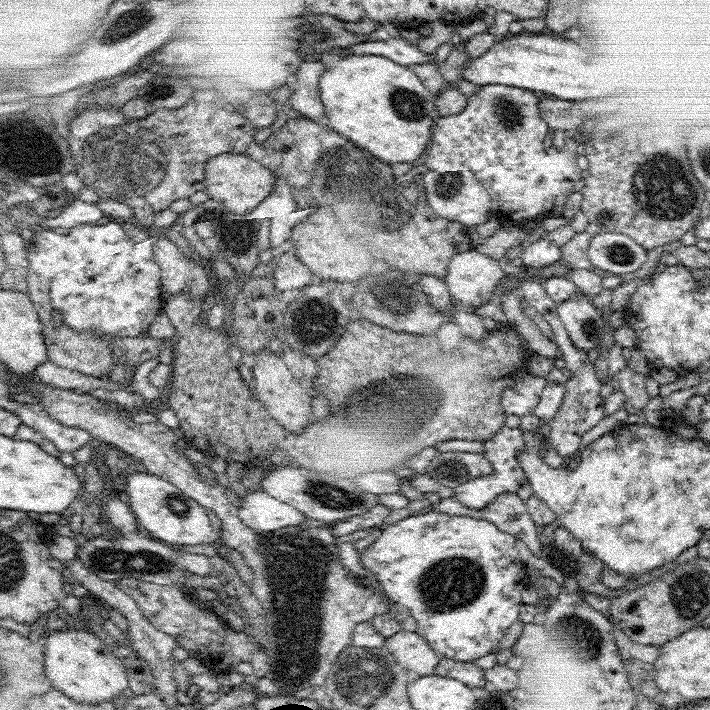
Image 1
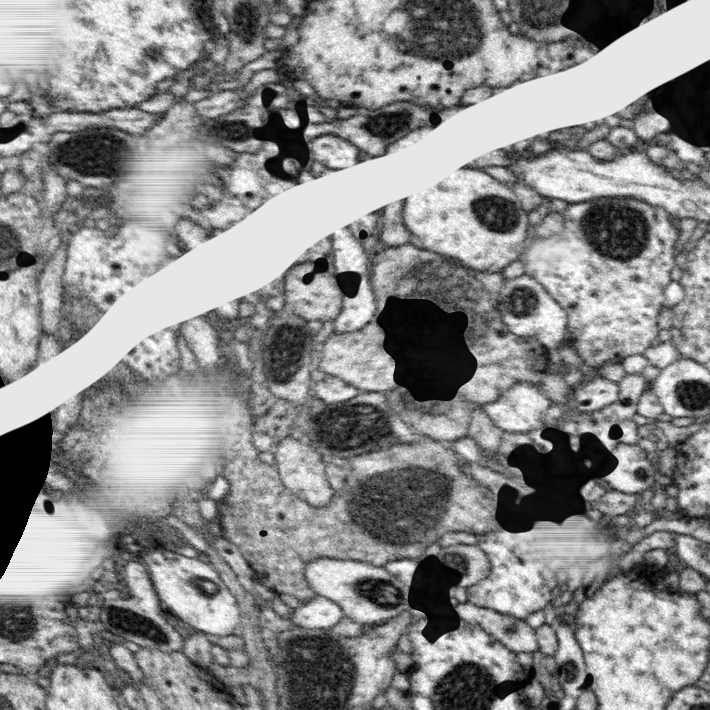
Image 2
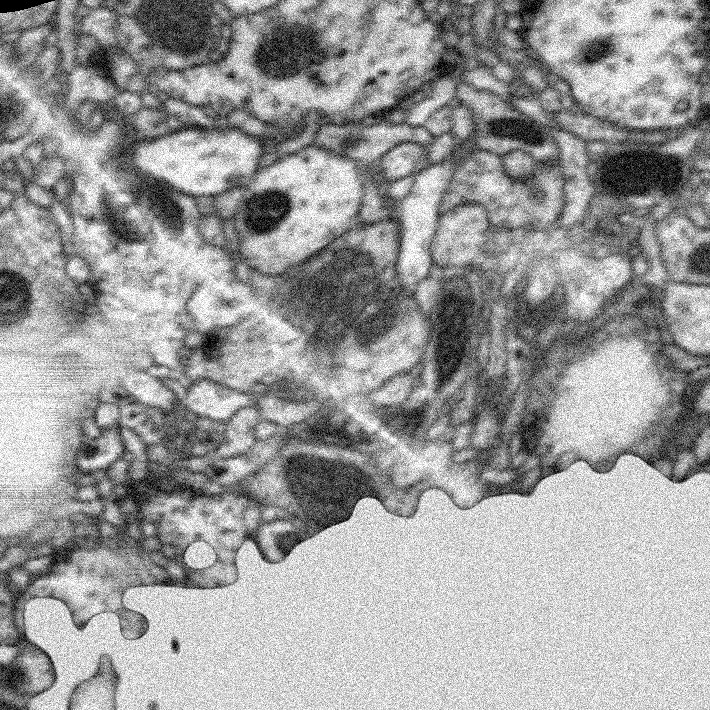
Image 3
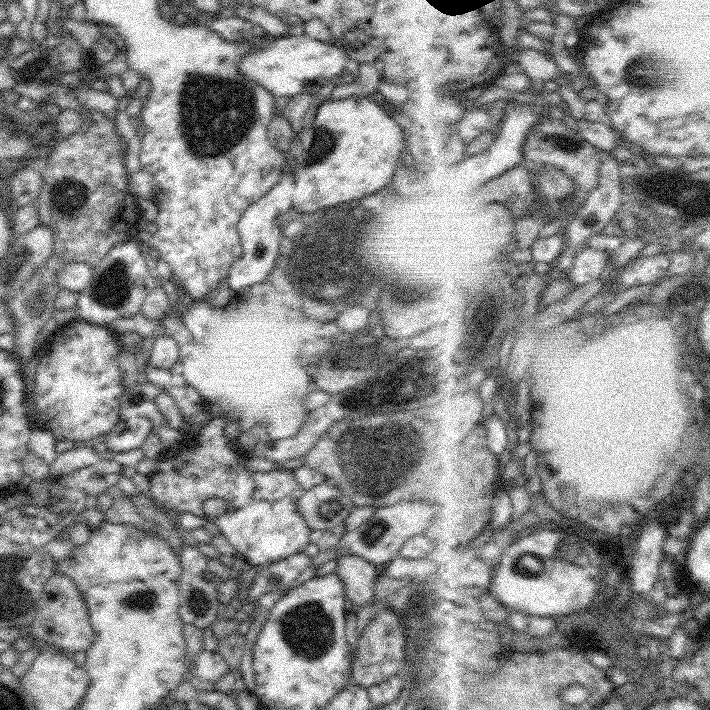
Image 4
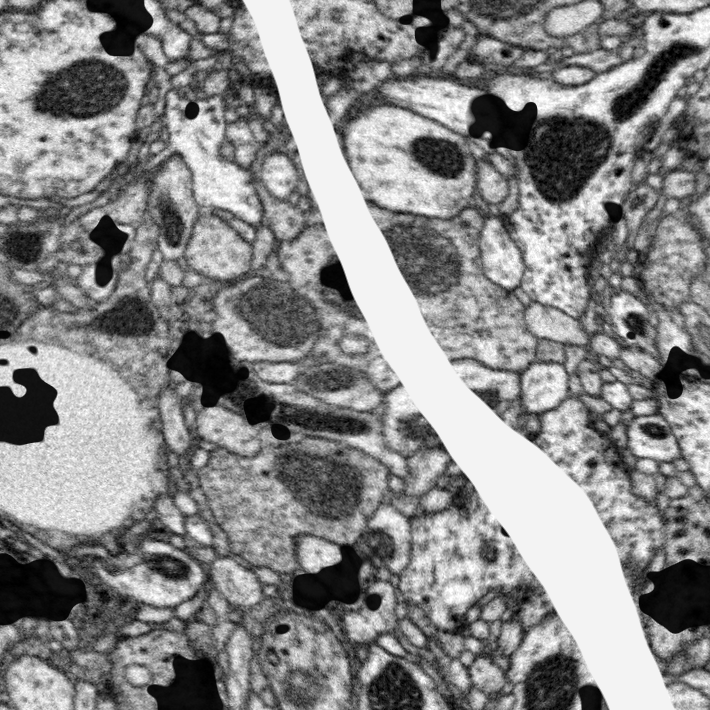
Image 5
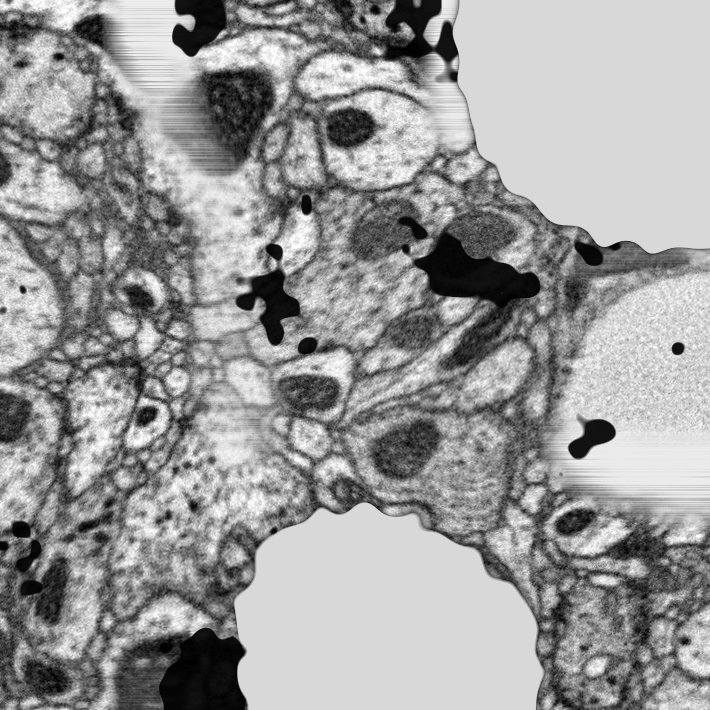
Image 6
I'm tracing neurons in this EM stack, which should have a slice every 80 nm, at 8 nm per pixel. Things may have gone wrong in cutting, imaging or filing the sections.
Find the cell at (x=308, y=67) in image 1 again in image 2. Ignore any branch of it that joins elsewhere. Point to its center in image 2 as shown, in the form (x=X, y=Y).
(x=393, y=231)

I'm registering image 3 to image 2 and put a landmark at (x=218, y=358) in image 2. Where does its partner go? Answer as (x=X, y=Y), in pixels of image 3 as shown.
(x=516, y=316)

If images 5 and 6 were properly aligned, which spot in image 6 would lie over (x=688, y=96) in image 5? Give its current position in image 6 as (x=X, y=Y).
(x=90, y=75)

